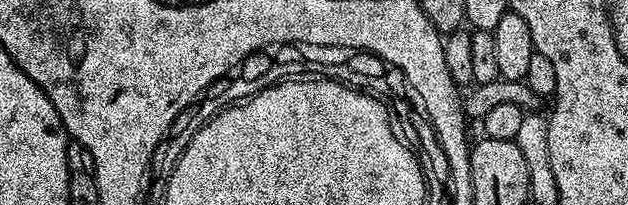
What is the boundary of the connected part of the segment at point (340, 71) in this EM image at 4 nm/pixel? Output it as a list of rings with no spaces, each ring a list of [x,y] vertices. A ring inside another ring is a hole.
[[[283,40],[282,46],[270,46],[266,54],[254,54],[242,70],[234,70],[234,82],[220,80],[212,87],[212,95],[216,103],[222,104],[227,94],[234,98],[234,110],[244,108],[254,102],[262,94],[278,89],[278,86],[299,85],[301,83],[327,83],[340,86],[351,94],[362,95],[371,102],[382,107],[386,115],[386,125],[390,134],[394,135],[402,149],[408,148],[417,162],[429,164],[439,161],[440,151],[434,114],[430,114],[430,106],[426,106],[426,97],[422,90],[410,82],[410,74],[400,74],[400,64],[390,62],[386,54],[378,54],[378,50],[370,50],[367,46],[352,46],[346,44],[341,47],[318,47],[318,62],[306,62],[302,58],[302,50],[294,50],[296,40]],[[342,54],[342,55],[341,55]],[[399,75],[401,80],[393,76]],[[398,82],[399,84],[398,84]]]

